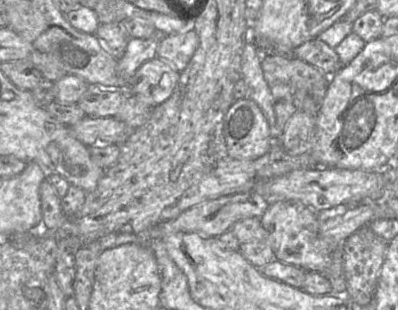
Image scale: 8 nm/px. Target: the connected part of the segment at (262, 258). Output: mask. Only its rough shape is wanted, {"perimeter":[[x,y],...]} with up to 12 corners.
{"perimeter":[[243,218],[230,230],[239,252],[260,270],[275,259],[260,218]]}

